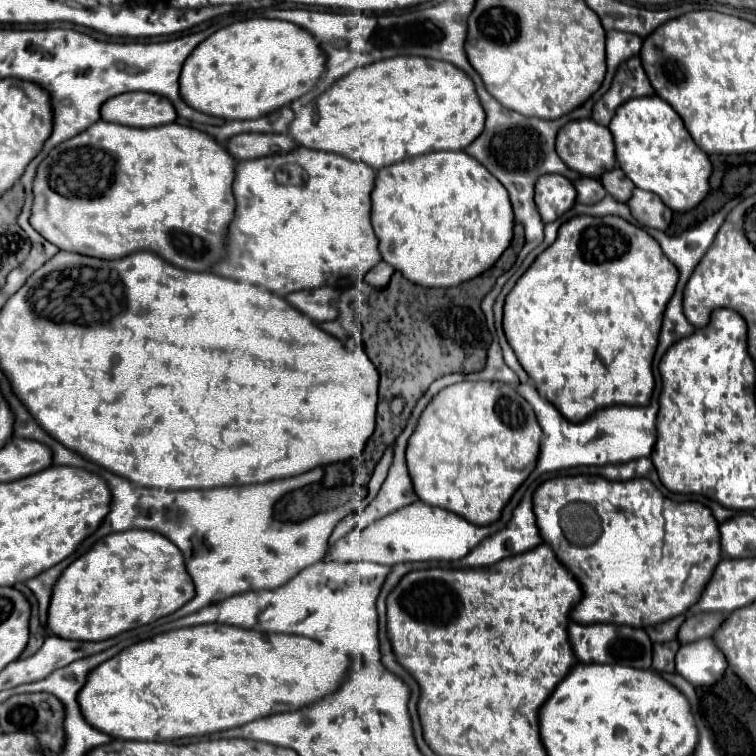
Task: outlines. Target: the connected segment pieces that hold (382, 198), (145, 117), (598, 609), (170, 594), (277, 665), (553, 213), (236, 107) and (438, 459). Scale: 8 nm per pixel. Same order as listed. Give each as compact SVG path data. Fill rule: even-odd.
M435 151L377 171L371 191L371 225L385 263L423 287L455 287L487 271L513 239L513 209L505 187L465 151Z
M121 93L105 101L101 119L127 127L159 127L173 123L177 113L167 97L155 93Z
M563 475L541 483L533 493L533 513L537 517L539 535L545 543L553 545L557 559L571 571L583 589L581 601L571 609L569 617L575 623L613 623L647 627L667 621L675 615L687 613L697 603L705 583L709 581L715 565L721 559L719 523L713 519L711 509L697 501L667 499L647 477L633 477L629 481L609 481L599 475ZM571 501L583 501L595 507L603 519L603 535L585 547L565 541L559 527L559 511Z
M131 529L107 535L107 543L97 541L85 555L75 559L53 585L47 627L57 637L67 637L75 641L103 641L115 637L123 631L153 623L159 617L175 613L187 601L195 597L193 581L185 571L181 551L161 533L147 529Z
M217 623L195 625L135 643L113 659L101 663L87 675L87 683L79 691L77 703L85 721L113 739L173 741L181 737L199 737L225 731L271 713L283 713L319 701L319 697L325 697L337 689L349 665L349 657L309 637L259 633Z
M541 175L535 183L535 205L545 223L555 221L575 203L575 189L563 175Z
M279 19L231 23L203 43L183 63L179 91L187 105L221 119L257 119L311 91L323 73L325 55L305 29Z
M463 381L441 389L423 409L413 435L409 437L405 461L417 497L433 507L453 511L475 525L499 519L503 505L533 471L539 451L541 429L531 413L531 405L515 389L493 381Z

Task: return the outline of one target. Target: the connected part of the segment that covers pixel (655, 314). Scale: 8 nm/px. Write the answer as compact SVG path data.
M579 215L579 217L573 217L559 227L555 243L549 245L531 263L531 267L517 279L515 287L507 295L505 307L503 307L503 331L505 331L507 343L515 351L521 367L533 379L537 391L543 393L543 397L547 401L551 401L559 409L559 413L569 421L583 421L587 415L595 413L595 409L603 409L607 405L647 405L647 401L651 399L653 387L655 387L651 361L653 361L653 353L655 353L655 345L657 345L657 337L659 337L659 329L661 329L663 311L665 311L665 305L675 291L677 277L679 277L679 273L677 273L675 265L671 265L671 261L667 261L667 257L659 249L659 243L647 231L627 223L621 217L613 217L613 215L605 215L605 217Z

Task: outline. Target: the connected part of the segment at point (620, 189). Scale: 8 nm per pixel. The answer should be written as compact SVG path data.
M615 167L615 169L611 169L611 171L605 171L601 177L597 177L599 179L599 183L605 187L605 191L613 197L613 199L617 199L617 201L621 201L621 203L625 203L629 197L631 197L631 189L635 187L625 175L623 175L623 171L619 169L619 167Z

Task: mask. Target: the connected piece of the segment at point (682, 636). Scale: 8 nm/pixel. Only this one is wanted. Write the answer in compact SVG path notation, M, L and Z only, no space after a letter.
M697 613L697 615L689 615L683 625L679 627L677 639L681 645L711 637L713 631L721 625L721 621L725 619L725 613Z

